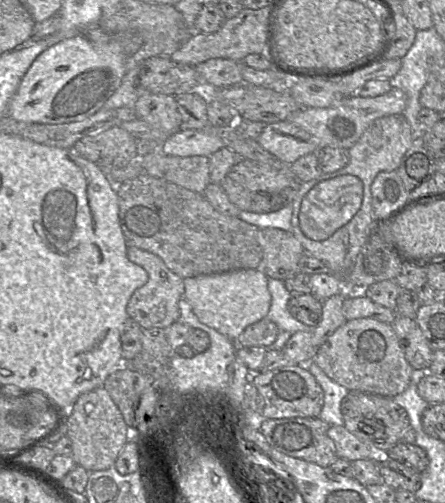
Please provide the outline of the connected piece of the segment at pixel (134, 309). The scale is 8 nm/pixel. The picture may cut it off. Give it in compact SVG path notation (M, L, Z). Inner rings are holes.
M135 247L127 248L127 258L141 266L148 274L146 284L136 289L126 307L127 314L142 328L165 329L177 322L180 316L179 300L184 294L183 279L173 273L155 254Z

